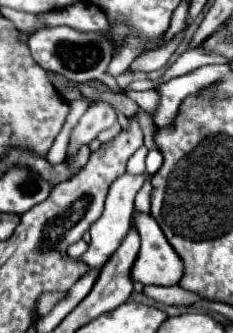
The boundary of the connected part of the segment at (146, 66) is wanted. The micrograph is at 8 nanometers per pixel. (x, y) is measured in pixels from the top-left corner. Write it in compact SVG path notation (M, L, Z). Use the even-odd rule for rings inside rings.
M184 34L176 36L172 42L168 42L166 46L162 46L162 48L156 50L156 52L148 52L148 54L138 56L138 58L130 64L128 70L130 70L130 72L152 72L152 70L160 70L160 68L168 62L168 58L170 58L172 52L176 50L176 46L180 44L182 36L184 36Z

